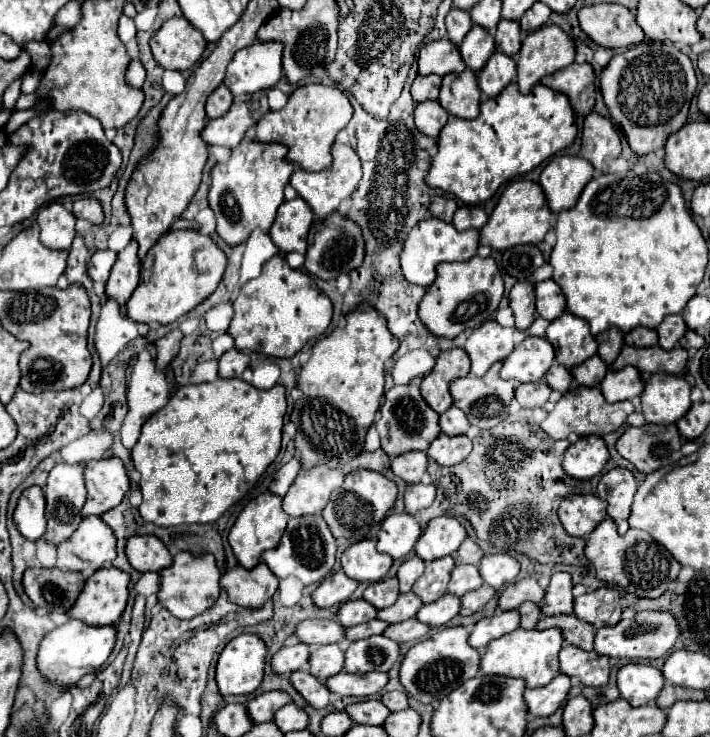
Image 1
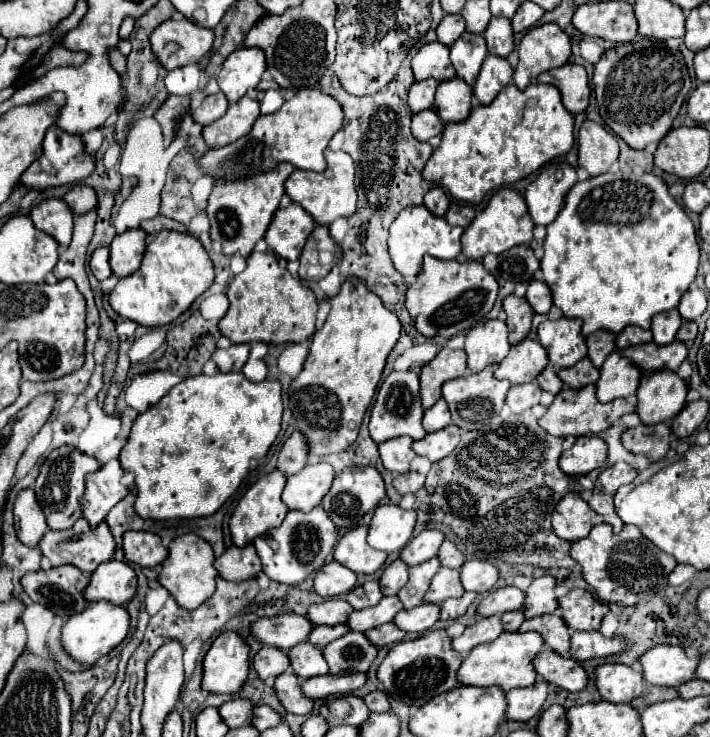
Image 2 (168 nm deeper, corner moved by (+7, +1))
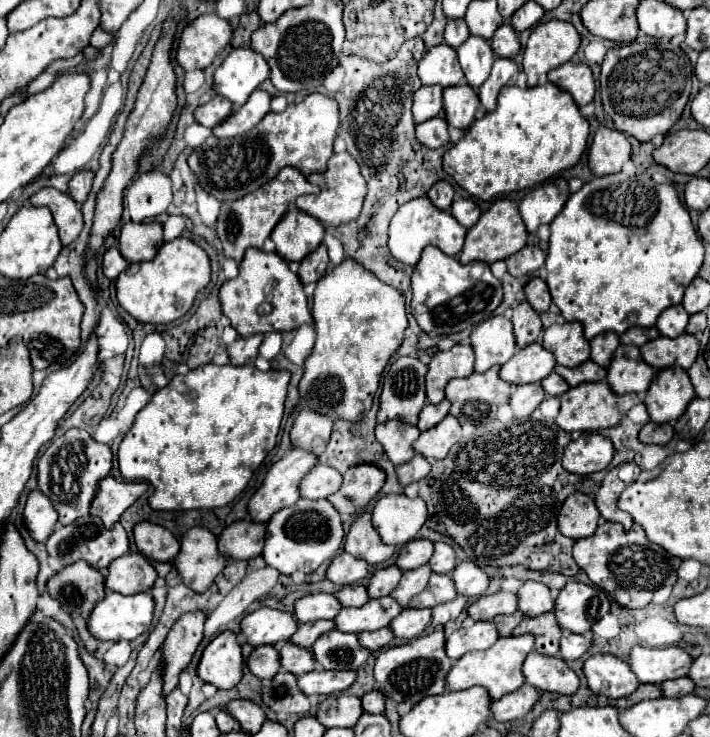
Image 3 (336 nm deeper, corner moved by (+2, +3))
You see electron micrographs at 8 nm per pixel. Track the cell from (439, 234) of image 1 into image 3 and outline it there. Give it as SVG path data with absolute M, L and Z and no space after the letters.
M421 196L421 198L413 198L413 200L405 202L395 212L391 226L389 226L389 250L395 260L409 264L409 266L415 266L419 262L423 248L429 244L437 246L447 256L457 256L463 248L465 232L467 230L451 216L451 212L435 208L435 204L427 196Z

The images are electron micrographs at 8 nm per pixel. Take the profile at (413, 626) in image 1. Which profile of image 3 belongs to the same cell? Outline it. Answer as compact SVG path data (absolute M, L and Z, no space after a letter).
M379 628L379 630L375 630L375 632L361 632L361 634L359 634L359 642L361 642L367 650L371 650L371 652L381 650L381 648L387 646L391 640L393 640L391 628Z

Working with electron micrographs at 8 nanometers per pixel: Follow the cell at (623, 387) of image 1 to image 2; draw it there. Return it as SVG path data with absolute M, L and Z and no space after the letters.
M610 354L600 368L600 380L596 382L596 394L600 402L612 402L616 398L634 396L640 384L640 368L620 354Z

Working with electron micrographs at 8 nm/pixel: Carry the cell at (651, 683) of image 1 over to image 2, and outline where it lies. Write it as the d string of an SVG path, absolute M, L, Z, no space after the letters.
M600 664L596 680L602 700L614 704L628 704L644 690L644 676L626 664Z

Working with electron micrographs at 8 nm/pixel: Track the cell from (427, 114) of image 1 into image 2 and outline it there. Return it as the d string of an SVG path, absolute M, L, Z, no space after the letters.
M422 110L420 114L412 116L412 134L416 140L428 140L432 136L438 136L444 128L444 122L438 118L434 110Z

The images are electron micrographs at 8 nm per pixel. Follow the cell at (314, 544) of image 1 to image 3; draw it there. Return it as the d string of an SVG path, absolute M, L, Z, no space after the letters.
M299 498L293 506L283 508L267 522L263 558L269 566L285 576L293 572L311 574L323 562L331 560L343 542L343 524L339 512L329 500L305 500Z

